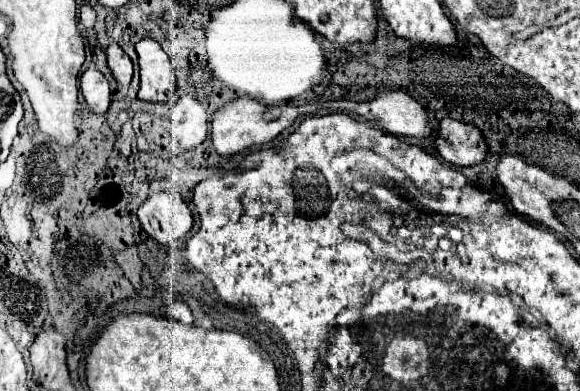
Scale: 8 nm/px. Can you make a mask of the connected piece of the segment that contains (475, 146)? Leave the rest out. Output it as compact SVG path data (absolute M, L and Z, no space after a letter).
M443 119L439 123L435 147L445 161L459 167L477 165L487 155L487 145L481 131L473 125L465 125L453 119Z

